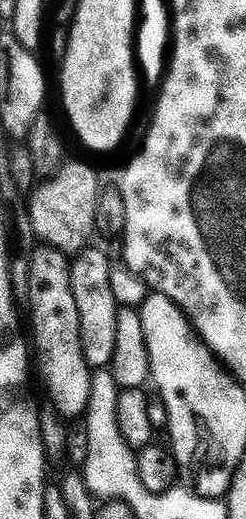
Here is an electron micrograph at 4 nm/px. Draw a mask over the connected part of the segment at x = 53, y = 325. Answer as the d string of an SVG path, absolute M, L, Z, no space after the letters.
M38 246L33 256L28 256L29 264L29 298L31 315L33 317L33 339L35 346L35 361L41 365L41 373L45 377L45 385L49 389L48 400L59 415L84 416L89 409L91 389L93 388L94 372L85 360L83 345L81 344L81 330L79 329L79 309L75 306L75 293L71 293L71 259L66 252L54 247Z

